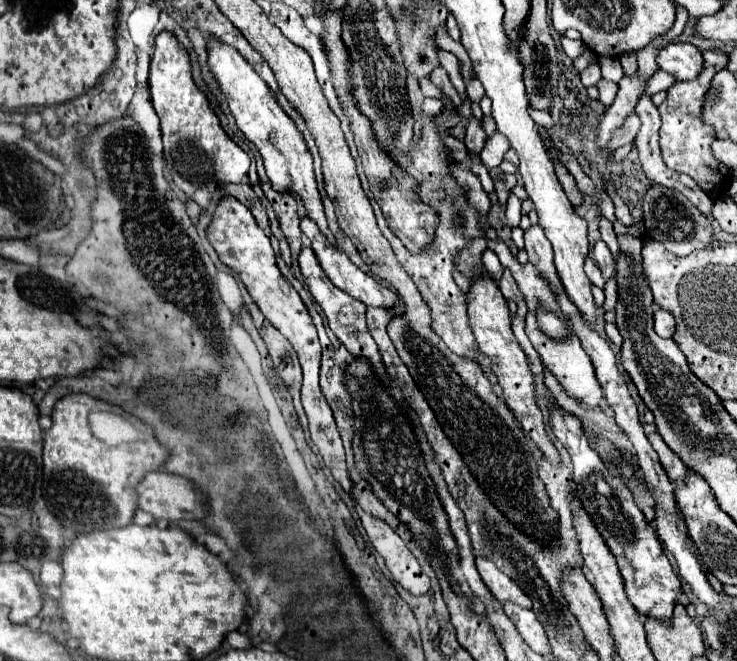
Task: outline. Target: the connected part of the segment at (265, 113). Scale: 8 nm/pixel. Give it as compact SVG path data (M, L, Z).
M216 36L206 38L206 50L208 50L208 68L214 74L214 80L218 82L222 94L228 100L228 108L236 120L236 126L244 132L244 136L258 148L258 152L264 158L266 174L272 182L272 188L278 192L298 192L302 200L306 202L306 216L312 218L322 234L326 234L332 242L334 236L328 230L322 200L318 194L316 178L314 178L314 168L312 168L312 156L310 150L304 142L304 136L292 122L292 118L282 110L278 104L274 92L268 88L268 84L256 74L254 66L230 44L224 44Z

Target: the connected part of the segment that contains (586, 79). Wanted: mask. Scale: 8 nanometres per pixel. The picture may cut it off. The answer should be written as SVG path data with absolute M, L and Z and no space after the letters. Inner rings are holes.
M594 62L594 64L590 64L582 74L580 74L580 78L582 78L582 84L588 88L588 86L596 86L598 84L598 80L602 78L600 76L600 66Z

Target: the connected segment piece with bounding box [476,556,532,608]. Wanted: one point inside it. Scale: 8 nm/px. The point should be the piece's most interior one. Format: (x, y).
(503, 588)

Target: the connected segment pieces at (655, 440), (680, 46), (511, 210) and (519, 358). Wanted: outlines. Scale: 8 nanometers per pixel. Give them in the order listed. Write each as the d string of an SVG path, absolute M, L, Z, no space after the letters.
M658 432L650 434L648 440L650 440L652 448L658 452L660 462L662 462L662 468L666 470L666 474L668 474L668 478L670 478L672 484L676 484L680 478L686 478L686 476L688 476L688 468L686 468L686 466L682 464L682 460L662 442L662 438L658 436Z
M670 42L656 56L658 66L676 80L694 80L702 70L702 54L688 42Z
M510 194L508 206L506 206L506 222L508 222L508 226L518 226L518 222L520 222L520 204L522 204L522 200L516 198L514 194Z
M486 274L478 276L472 282L472 288L468 292L468 316L470 316L470 328L472 328L472 332L476 336L480 352L490 358L490 368L492 368L494 376L498 378L498 386L502 390L504 402L510 406L512 414L522 424L522 430L534 442L534 446L542 452L542 456L552 466L560 466L560 454L558 454L556 446L552 444L552 440L546 434L544 416L542 416L542 410L540 410L540 406L536 402L534 374L532 374L532 370L528 366L528 356L522 352L522 348L520 348L516 336L512 334L512 328L510 328L510 314L508 314L506 298L498 290L496 282L490 280Z

